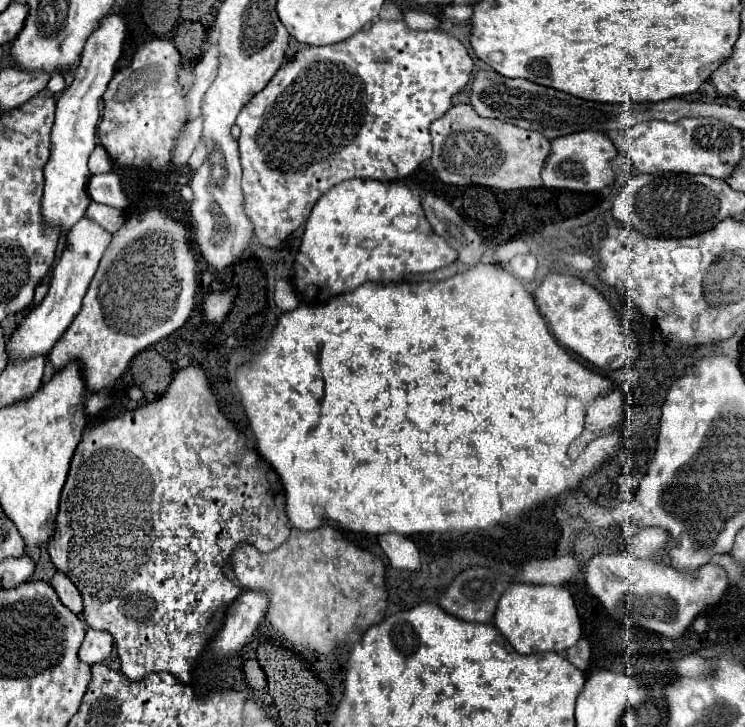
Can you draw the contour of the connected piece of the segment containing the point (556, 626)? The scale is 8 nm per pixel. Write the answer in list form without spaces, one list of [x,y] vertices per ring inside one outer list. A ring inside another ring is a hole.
[[[530,583],[510,585],[504,591],[504,597],[500,597],[498,601],[492,623],[508,639],[508,643],[522,655],[538,651],[564,653],[564,649],[578,643],[582,633],[572,595],[564,587],[554,585],[530,585]]]

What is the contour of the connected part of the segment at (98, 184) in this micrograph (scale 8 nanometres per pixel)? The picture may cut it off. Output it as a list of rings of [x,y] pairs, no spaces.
[[[112,171],[92,175],[88,181],[88,195],[92,197],[92,201],[98,201],[102,205],[112,205],[118,209],[124,209],[128,205],[128,197],[122,189],[122,181]]]

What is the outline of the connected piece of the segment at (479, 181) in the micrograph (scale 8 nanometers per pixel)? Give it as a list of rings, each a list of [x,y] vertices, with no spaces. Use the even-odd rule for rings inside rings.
[[[462,103],[450,107],[444,117],[434,121],[430,135],[434,141],[430,163],[446,185],[484,185],[500,191],[542,187],[540,171],[550,153],[550,141],[536,131],[520,129],[498,119],[484,119]]]

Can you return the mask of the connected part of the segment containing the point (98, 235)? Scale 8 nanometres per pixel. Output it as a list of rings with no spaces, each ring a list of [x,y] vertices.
[[[86,215],[72,227],[72,233],[66,237],[66,247],[62,251],[60,261],[56,263],[50,279],[50,289],[44,301],[20,323],[16,333],[10,337],[6,345],[6,353],[12,359],[30,359],[36,355],[46,355],[54,343],[62,337],[62,333],[70,327],[74,317],[78,315],[82,307],[84,293],[88,291],[88,285],[96,273],[96,267],[102,259],[102,253],[106,251],[112,235],[104,231],[100,225],[96,225],[92,219]]]

